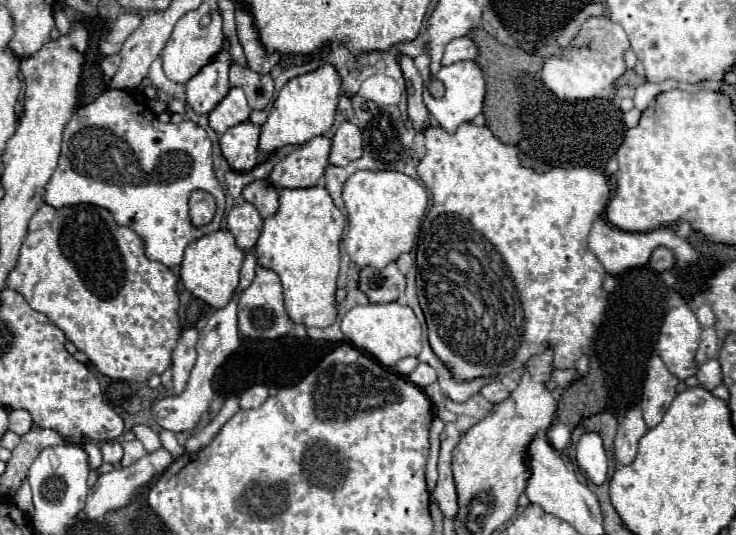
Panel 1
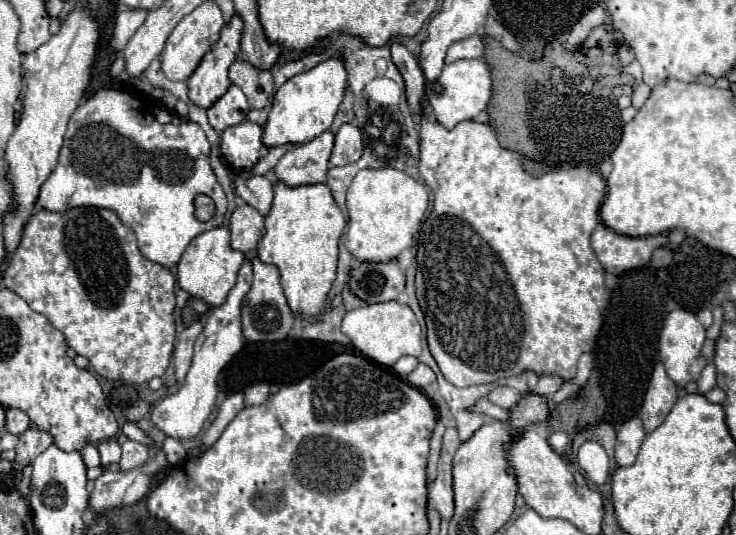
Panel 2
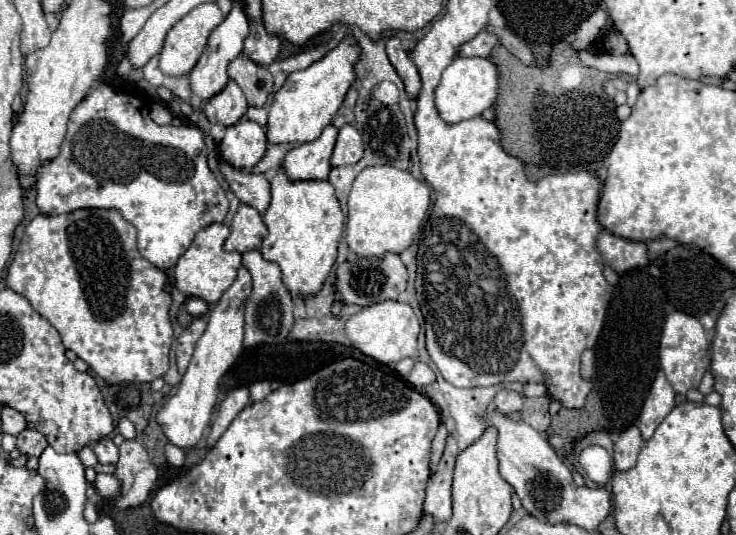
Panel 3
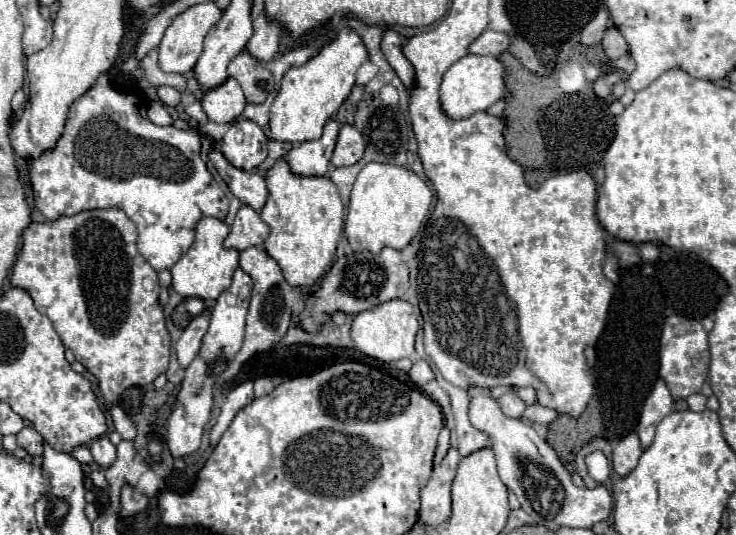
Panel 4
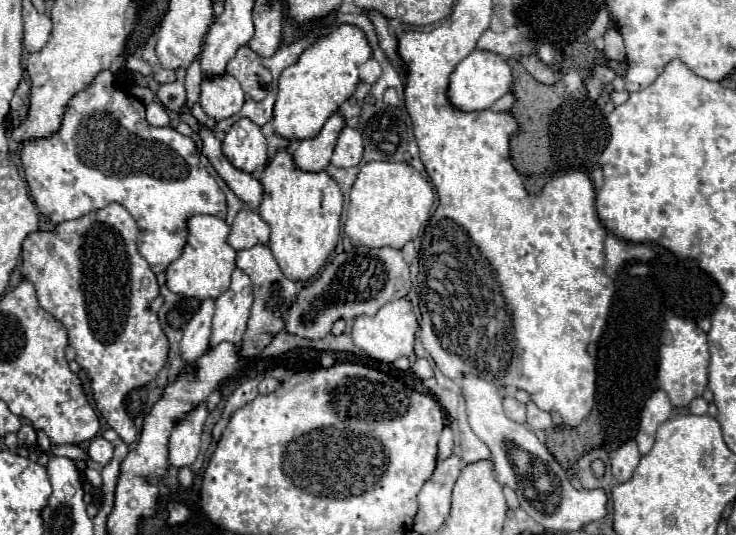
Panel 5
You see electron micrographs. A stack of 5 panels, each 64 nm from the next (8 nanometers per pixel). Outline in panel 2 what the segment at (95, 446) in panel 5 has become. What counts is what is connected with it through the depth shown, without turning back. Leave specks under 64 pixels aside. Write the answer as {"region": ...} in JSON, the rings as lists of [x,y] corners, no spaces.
{"region":[[[110,438],[110,440],[102,440],[98,444],[98,452],[102,456],[102,464],[108,466],[108,464],[114,464],[120,460],[120,444],[116,438]]]}

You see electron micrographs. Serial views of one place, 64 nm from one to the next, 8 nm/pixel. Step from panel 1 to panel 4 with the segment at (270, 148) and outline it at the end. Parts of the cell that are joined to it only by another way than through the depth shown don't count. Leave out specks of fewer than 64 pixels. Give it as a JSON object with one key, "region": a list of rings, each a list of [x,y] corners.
{"region":[[[344,28],[332,44],[320,50],[318,56],[314,56],[300,68],[290,68],[284,74],[282,86],[270,108],[268,138],[278,142],[306,142],[320,138],[324,124],[338,112],[342,102],[348,98],[354,86],[356,70],[366,60],[368,52],[360,36],[350,28]]]}

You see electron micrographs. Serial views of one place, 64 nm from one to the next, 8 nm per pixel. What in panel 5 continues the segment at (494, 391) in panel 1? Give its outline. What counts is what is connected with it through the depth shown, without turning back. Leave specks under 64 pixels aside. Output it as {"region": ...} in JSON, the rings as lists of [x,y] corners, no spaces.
{"region":[[[504,396],[504,412],[510,420],[516,420],[520,424],[526,422],[526,404],[518,402],[516,398],[512,396]]]}

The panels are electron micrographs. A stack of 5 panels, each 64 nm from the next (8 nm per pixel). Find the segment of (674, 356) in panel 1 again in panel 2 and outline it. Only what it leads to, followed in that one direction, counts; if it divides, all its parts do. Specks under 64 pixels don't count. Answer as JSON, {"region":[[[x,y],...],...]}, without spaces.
{"region":[[[674,310],[666,316],[664,320],[664,326],[660,330],[660,338],[658,338],[658,356],[660,360],[664,362],[666,366],[666,372],[668,376],[680,386],[684,388],[688,382],[692,380],[698,380],[702,368],[708,364],[708,360],[704,360],[700,356],[700,348],[704,344],[704,336],[706,336],[706,330],[704,326],[696,320],[696,316],[688,310]]]}

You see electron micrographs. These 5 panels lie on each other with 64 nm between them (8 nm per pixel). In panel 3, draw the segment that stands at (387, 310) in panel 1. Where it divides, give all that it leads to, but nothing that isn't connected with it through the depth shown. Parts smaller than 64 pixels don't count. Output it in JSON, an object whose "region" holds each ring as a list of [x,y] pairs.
{"region":[[[386,300],[380,304],[366,306],[352,314],[346,320],[344,332],[348,334],[352,346],[360,350],[362,354],[374,358],[376,362],[382,364],[394,364],[406,356],[418,356],[418,334],[420,334],[420,324],[408,304],[396,302],[396,300]]]}

